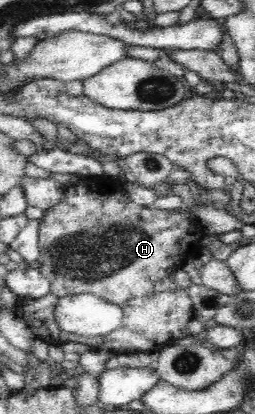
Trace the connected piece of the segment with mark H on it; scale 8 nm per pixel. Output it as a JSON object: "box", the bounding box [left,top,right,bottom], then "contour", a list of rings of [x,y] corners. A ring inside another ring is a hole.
{"box":[22,176,233,355],"contour":[[[80,176],[75,183],[79,186],[65,189],[63,201],[46,211],[39,221],[39,269],[48,280],[50,289],[41,298],[22,301],[23,322],[34,332],[36,338],[45,342],[50,339],[61,344],[76,342],[88,346],[90,350],[109,350],[112,354],[119,355],[161,351],[188,334],[188,324],[194,316],[191,295],[175,284],[173,272],[177,272],[187,259],[195,259],[199,255],[198,245],[204,232],[197,210],[227,211],[233,202],[231,191],[215,187],[194,188],[190,203],[182,203],[180,207],[171,210],[161,210],[133,202],[122,188],[106,194],[95,192],[93,188],[85,186],[89,181],[91,178],[88,176]],[[77,294],[88,294],[117,305],[122,310],[121,326],[109,334],[95,337],[83,337],[65,331],[55,319],[55,310],[63,298]]]}

